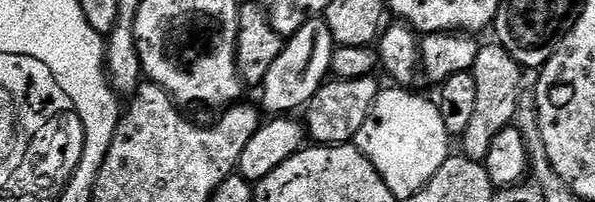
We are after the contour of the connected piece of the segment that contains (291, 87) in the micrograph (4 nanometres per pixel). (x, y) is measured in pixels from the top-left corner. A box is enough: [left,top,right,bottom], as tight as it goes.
[262,17,333,116]

